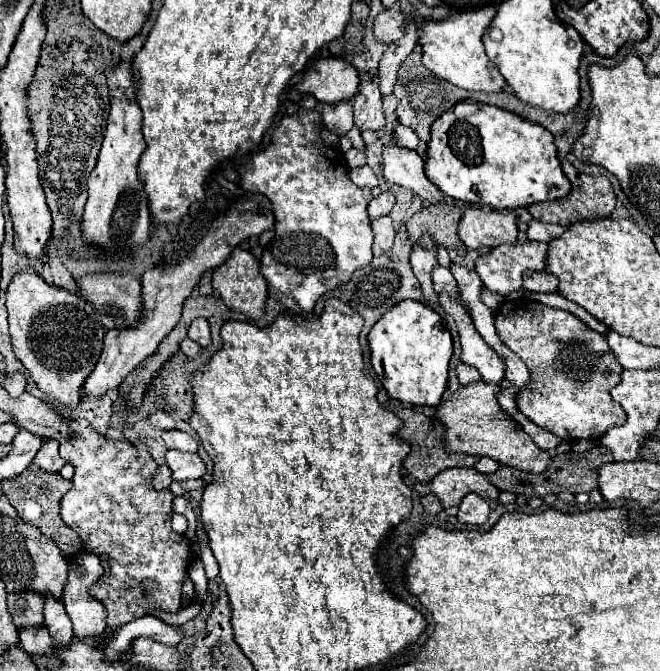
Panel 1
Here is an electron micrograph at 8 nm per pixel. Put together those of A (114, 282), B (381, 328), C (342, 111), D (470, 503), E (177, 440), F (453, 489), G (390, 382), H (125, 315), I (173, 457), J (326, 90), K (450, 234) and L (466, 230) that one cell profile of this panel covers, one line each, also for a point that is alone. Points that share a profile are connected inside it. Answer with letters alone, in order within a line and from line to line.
A H
B G
C
D
E
F
I
J
K
L

